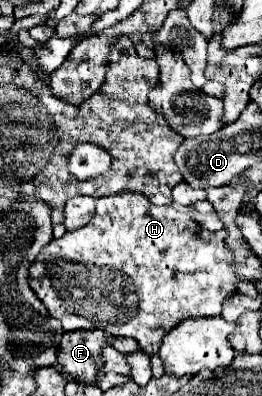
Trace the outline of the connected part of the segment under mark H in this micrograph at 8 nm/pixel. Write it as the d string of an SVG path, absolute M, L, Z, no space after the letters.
M117 192L113 196L101 196L97 198L97 212L93 216L93 220L73 232L65 232L63 238L53 240L47 248L41 250L39 258L31 264L29 268L29 284L33 288L33 292L37 294L37 298L47 306L49 314L57 320L61 320L63 330L91 330L91 328L99 328L107 334L113 336L129 336L133 340L137 340L139 350L155 356L157 348L161 348L161 340L165 336L165 332L171 332L181 320L187 318L209 318L209 316L219 316L221 314L221 304L223 300L235 292L235 284L241 282L235 274L233 274L233 254L225 248L225 232L209 232L205 228L201 228L199 224L195 224L187 214L175 210L173 206L155 206L147 200L147 196L143 192Z

